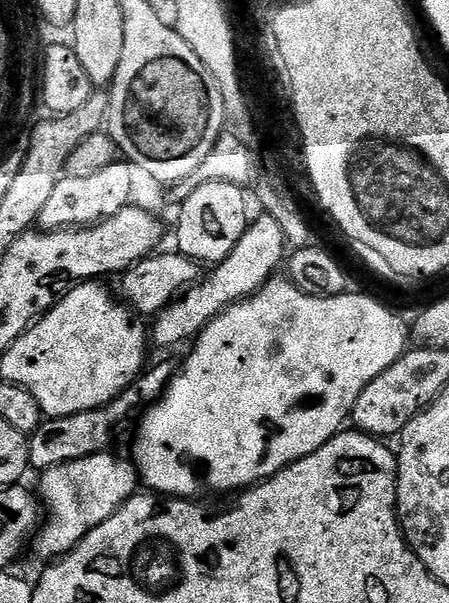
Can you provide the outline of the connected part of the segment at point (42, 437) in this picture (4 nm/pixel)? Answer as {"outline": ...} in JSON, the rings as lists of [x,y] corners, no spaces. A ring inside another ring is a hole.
{"outline":[[[164,361],[154,368],[151,366],[145,370],[126,392],[120,393],[109,405],[74,416],[45,420],[40,429],[29,440],[31,451],[29,464],[34,469],[43,471],[64,462],[72,462],[74,459],[92,457],[96,453],[105,452],[111,446],[109,443],[114,429],[137,408],[138,411],[141,407],[157,403],[175,374],[175,364],[172,365],[170,362]]]}

